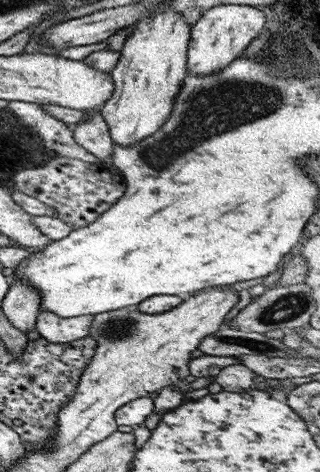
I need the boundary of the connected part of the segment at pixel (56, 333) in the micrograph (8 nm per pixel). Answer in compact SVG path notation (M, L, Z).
M39 309L35 328L40 338L48 343L70 343L87 337L91 320L91 315L61 319L50 311Z

